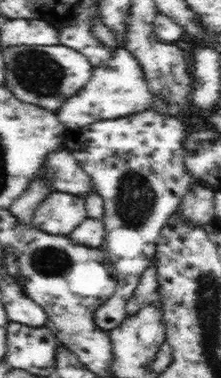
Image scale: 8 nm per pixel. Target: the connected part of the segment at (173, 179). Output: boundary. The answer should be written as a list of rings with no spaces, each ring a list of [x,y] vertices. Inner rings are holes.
[[[151,108],[127,117],[99,120],[88,126],[67,129],[63,144],[90,176],[95,190],[104,201],[103,222],[106,234],[101,248],[117,271],[118,285],[114,295],[106,304],[96,309],[94,321],[97,329],[114,330],[127,318],[126,304],[134,295],[144,270],[155,260],[156,242],[160,230],[168,218],[178,210],[182,197],[192,188],[193,176],[184,165],[184,145],[186,128],[177,116],[160,114]]]

